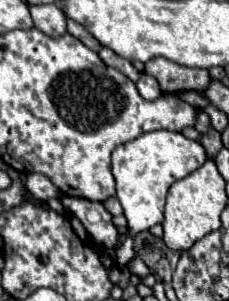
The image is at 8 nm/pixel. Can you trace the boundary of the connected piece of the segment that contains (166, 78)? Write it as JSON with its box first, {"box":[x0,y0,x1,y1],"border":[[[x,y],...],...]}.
{"box":[145,57,211,93],"border":[[[155,57],[145,63],[145,73],[153,75],[163,93],[179,93],[179,91],[203,91],[209,87],[211,77],[207,69],[189,69],[177,65],[165,57]]]}

